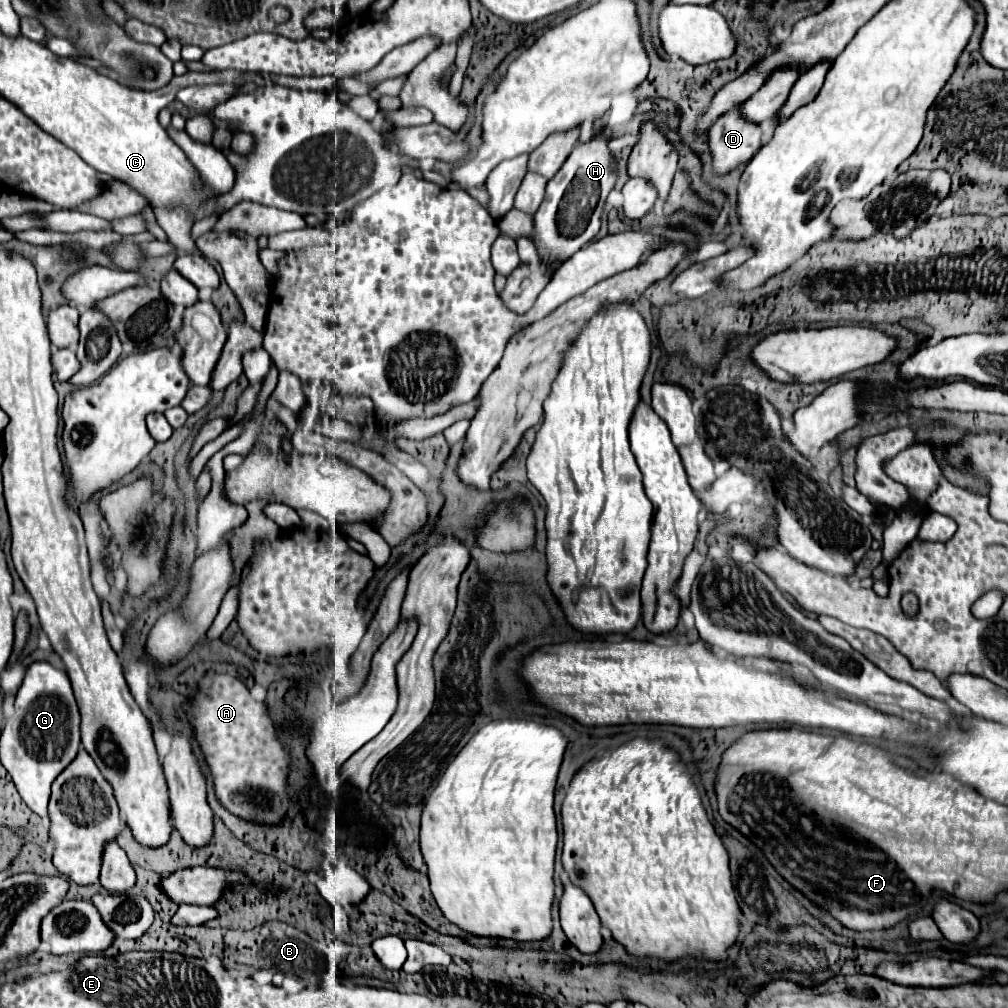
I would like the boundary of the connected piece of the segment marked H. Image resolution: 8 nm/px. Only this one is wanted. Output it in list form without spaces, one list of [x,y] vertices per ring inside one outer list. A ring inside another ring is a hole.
[[[600,131],[588,143],[576,145],[562,169],[548,181],[546,197],[540,209],[534,213],[534,241],[538,251],[548,261],[566,261],[582,245],[590,243],[600,231],[600,215],[608,193],[612,191],[618,179],[616,159],[608,149],[608,135]],[[586,203],[580,211],[578,205]],[[574,217],[580,217],[580,223],[574,223]],[[564,225],[570,225],[570,233],[564,231]]]

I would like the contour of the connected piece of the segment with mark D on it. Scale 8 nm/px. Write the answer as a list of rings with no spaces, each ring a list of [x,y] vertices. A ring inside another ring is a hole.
[[[742,105],[728,109],[708,131],[714,171],[724,175],[744,161],[750,161],[762,147],[762,127],[742,115]]]

